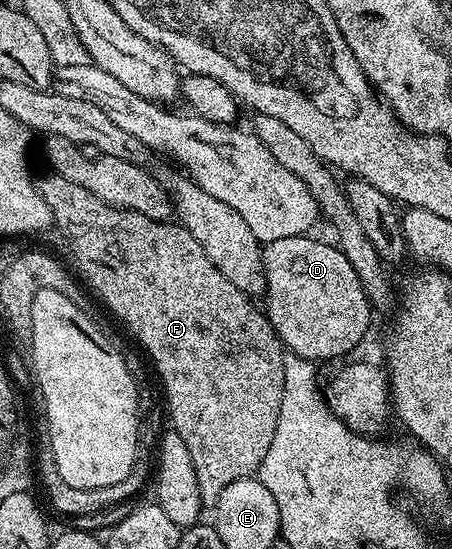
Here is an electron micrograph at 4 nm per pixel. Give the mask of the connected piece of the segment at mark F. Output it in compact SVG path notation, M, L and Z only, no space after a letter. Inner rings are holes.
M40 176L37 184L45 203L49 203L54 228L59 228L67 240L67 249L79 268L78 276L104 310L110 316L112 313L147 352L167 396L170 428L181 435L193 458L204 502L214 503L229 483L256 476L269 443L273 443L277 415L281 415L281 391L285 391L285 350L266 312L213 267L205 247L182 225L154 221L132 209L115 209L85 187L69 183L69 179Z

